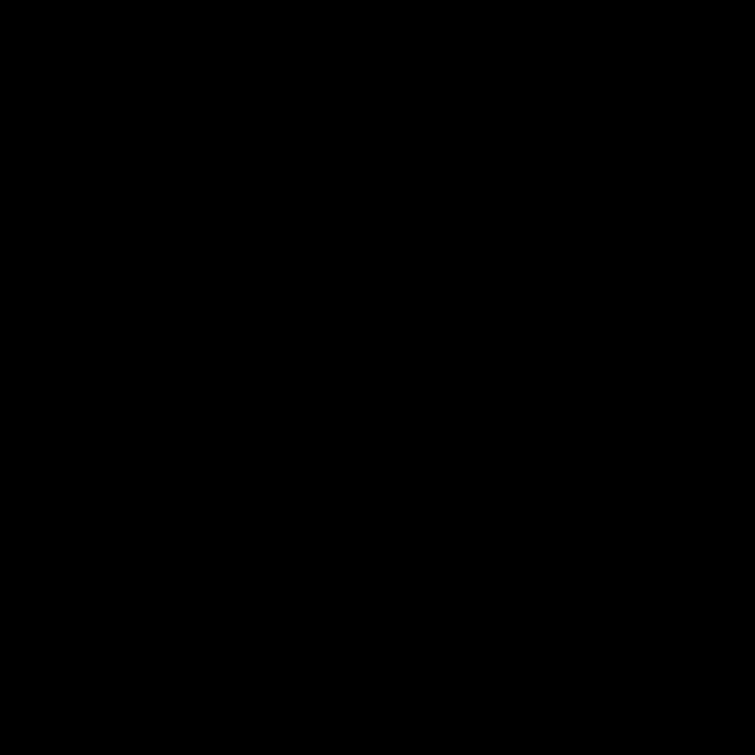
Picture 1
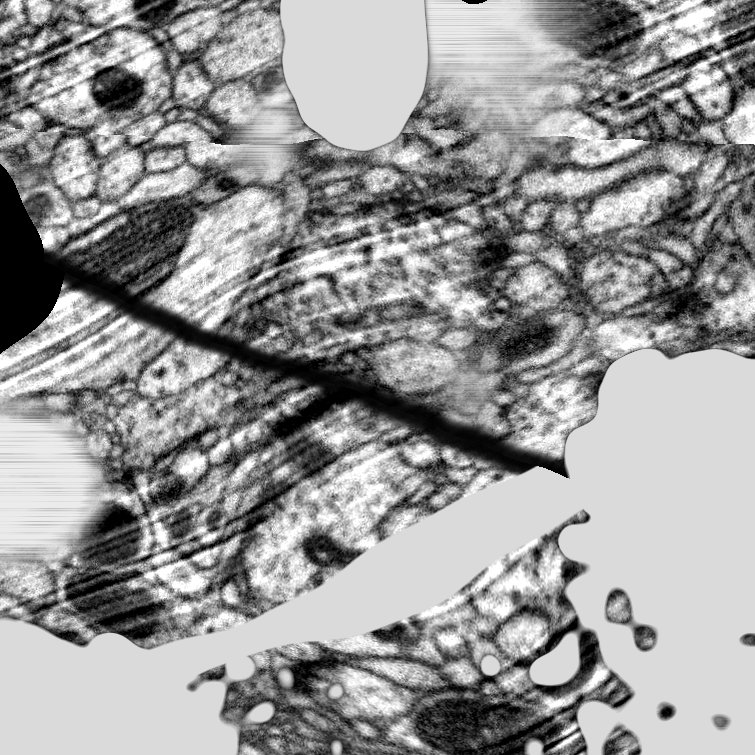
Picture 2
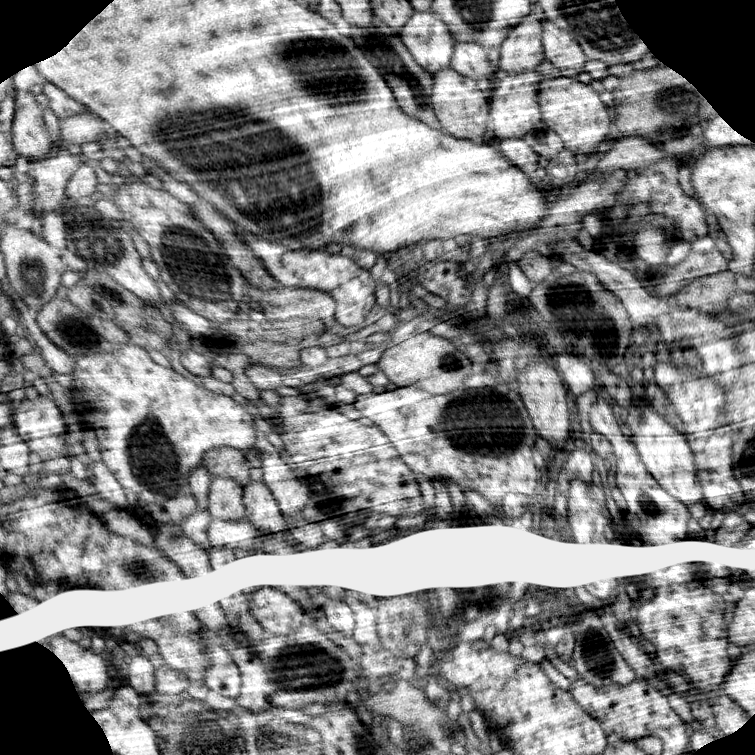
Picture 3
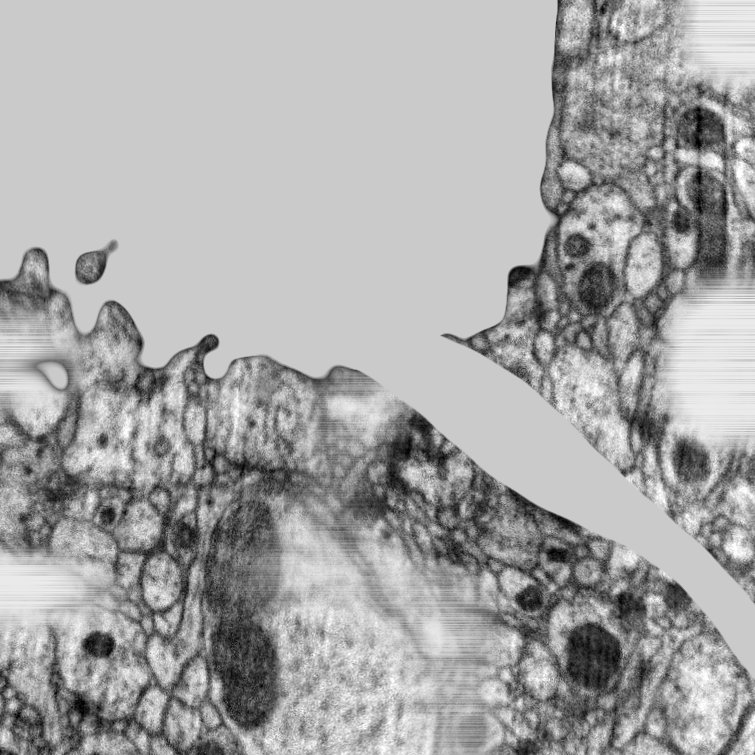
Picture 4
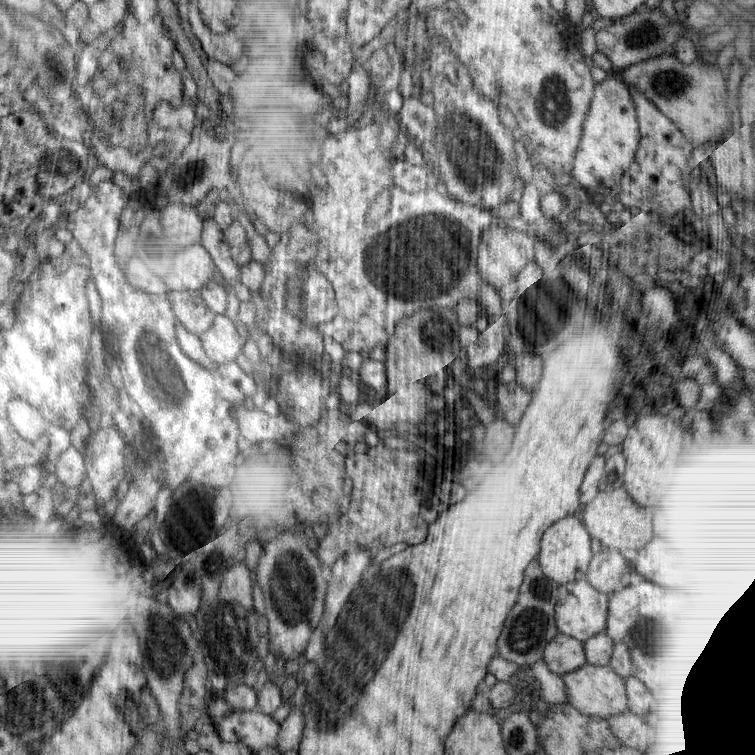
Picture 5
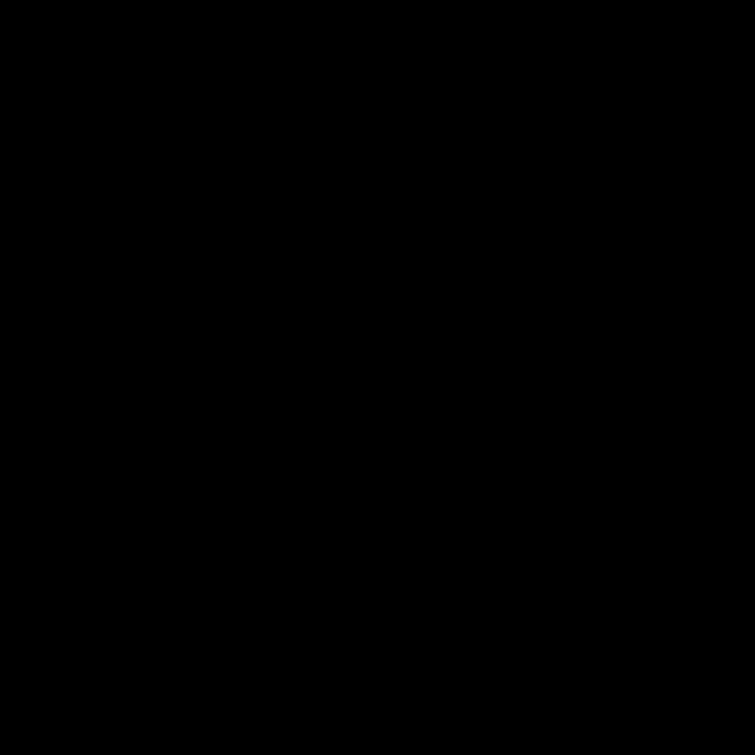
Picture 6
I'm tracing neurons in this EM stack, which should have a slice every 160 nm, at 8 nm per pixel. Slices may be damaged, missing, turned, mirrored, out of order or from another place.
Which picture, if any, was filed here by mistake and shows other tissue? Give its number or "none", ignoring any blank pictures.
none

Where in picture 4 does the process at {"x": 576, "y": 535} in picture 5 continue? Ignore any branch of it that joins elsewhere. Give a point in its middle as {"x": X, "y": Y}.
{"x": 163, "y": 584}

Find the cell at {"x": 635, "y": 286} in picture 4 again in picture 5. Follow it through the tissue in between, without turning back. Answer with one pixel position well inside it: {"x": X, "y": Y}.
{"x": 181, "y": 222}

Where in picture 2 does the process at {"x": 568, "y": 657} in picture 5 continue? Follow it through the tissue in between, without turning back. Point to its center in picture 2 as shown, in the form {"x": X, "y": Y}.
{"x": 118, "y": 174}

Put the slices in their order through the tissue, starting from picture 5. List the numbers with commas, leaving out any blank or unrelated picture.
5, 3, 2, 4

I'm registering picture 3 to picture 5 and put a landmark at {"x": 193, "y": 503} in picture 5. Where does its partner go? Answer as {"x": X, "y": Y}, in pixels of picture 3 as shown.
{"x": 92, "y": 346}

